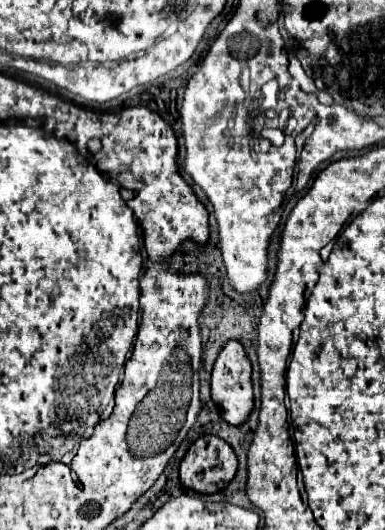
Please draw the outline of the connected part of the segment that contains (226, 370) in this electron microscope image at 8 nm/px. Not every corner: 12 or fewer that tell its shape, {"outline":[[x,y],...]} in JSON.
{"outline":[[229,340],[211,374],[211,400],[241,426],[254,409],[251,364]]}

